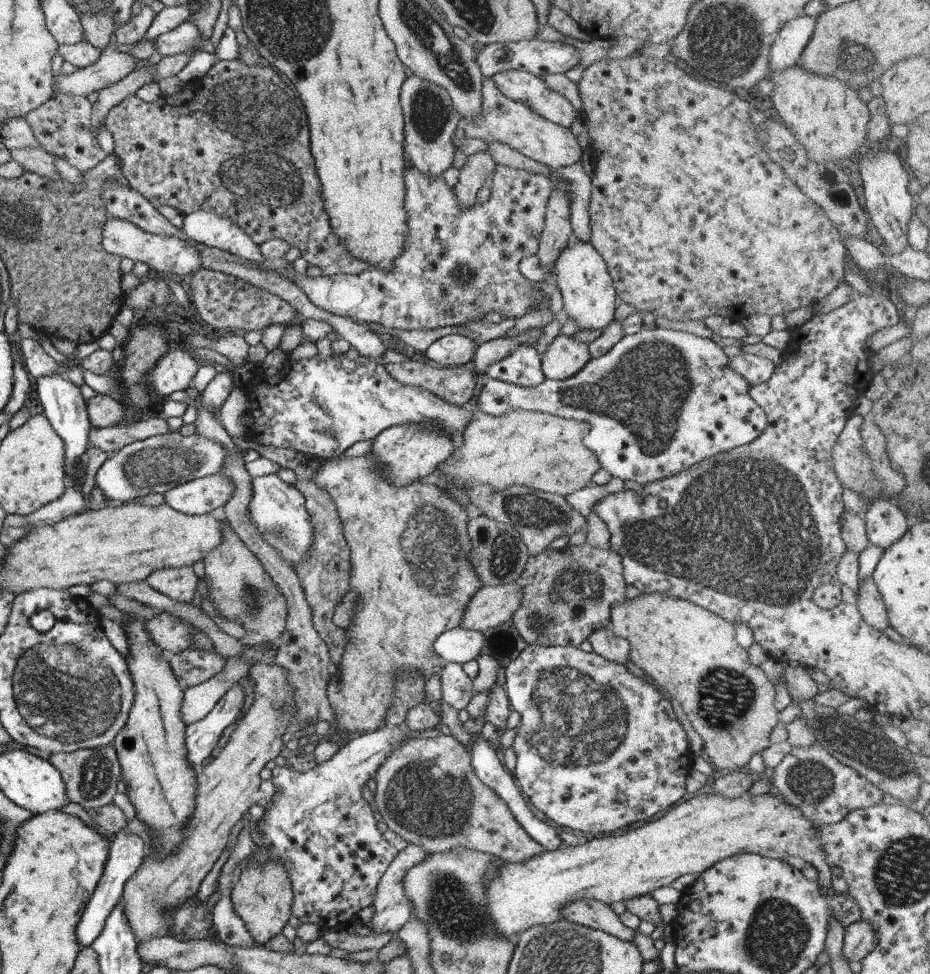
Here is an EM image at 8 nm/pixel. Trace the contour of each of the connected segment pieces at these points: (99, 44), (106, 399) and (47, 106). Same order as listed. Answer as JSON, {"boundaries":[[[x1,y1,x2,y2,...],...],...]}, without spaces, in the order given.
{"boundaries":[[[87,11,81,13,79,18,83,29,83,40,101,51,113,43,113,23,107,12]],[[96,393,93,398,85,402,86,415,91,427,108,428,126,419,121,402,113,400,109,395]],[[59,93,49,97,43,104,30,110,24,116,39,147,50,155,63,158,69,166,80,173,92,169,105,158,105,152,98,148,91,126,92,104,86,97]]]}

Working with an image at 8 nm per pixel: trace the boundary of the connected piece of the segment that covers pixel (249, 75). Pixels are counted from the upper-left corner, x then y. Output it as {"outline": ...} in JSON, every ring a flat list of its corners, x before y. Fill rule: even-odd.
{"outline":[[237,59,218,61,209,68,204,76,193,79,191,85,183,85,183,88,180,88,175,94,160,94,157,100,150,103,141,101,134,94,125,97,121,102,109,109,103,121,106,129,111,132,113,137,114,149,112,153,117,158,117,164,119,165,119,178,127,187,139,192,155,208,165,204,175,208,182,216,198,210,213,211,222,217,227,217,240,229,243,229,243,232,246,232,246,235,257,246,266,240,278,238,287,242,290,247,298,248,300,257,309,264,319,267,321,275,336,275,337,273,356,275,370,267,367,263,354,259,327,226,327,216,323,210,323,201,320,195,320,182,315,174,315,168,313,168,313,158,311,158,309,142,307,142,308,122,304,106,297,91,291,88,289,84,283,83,283,80,281,80,279,74,275,72,272,66,264,63,247,66,243,64,243,61,238,61]]}

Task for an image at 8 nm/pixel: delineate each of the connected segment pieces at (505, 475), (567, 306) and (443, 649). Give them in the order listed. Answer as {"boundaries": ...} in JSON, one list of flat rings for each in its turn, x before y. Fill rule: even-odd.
{"boundaries":[[[476,409,461,432,461,448,450,454,457,458,457,462,447,464,445,459,437,465,430,480,439,483,452,499,466,503,469,508,464,488,477,483,494,491,521,485,565,498,587,487,600,468,595,454,583,446,588,431,589,425,585,422,543,412,517,409,494,417]],[[575,242,566,246,555,260,553,282,561,295,561,305,567,318,575,323,579,330,605,328,614,320,618,299,604,261,589,242]],[[459,627,442,632,435,642,433,650,445,663,469,662,481,654,483,635,479,631]]]}

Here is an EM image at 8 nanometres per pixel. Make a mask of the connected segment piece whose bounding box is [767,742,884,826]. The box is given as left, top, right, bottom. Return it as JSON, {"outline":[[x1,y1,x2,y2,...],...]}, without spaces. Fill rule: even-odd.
{"outline":[[817,742,806,747,792,747,781,762,767,772,767,778,771,792,799,809,815,826,830,825,843,820,851,811,875,806,884,794,856,770,835,760,827,748]]}

